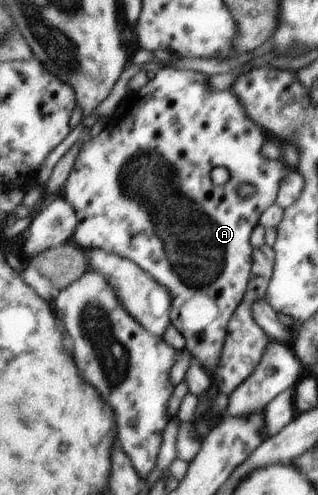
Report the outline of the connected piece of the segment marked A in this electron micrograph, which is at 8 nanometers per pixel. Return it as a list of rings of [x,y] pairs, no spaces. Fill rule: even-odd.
[[[171,65],[164,66],[157,70],[155,77],[149,79],[143,87],[135,92],[128,90],[121,99],[121,104],[117,105],[117,109],[107,118],[107,123],[103,129],[96,131],[96,134],[80,145],[77,157],[73,161],[73,167],[71,167],[63,186],[65,201],[73,207],[75,215],[77,215],[77,225],[69,241],[81,249],[85,247],[87,249],[101,249],[105,253],[114,253],[123,259],[129,259],[138,264],[143,271],[149,273],[159,285],[163,285],[170,292],[171,297],[171,327],[176,328],[183,335],[183,339],[185,339],[184,349],[189,351],[192,359],[197,359],[203,365],[203,369],[209,375],[213,375],[218,367],[219,355],[222,354],[222,347],[225,345],[226,331],[231,315],[234,314],[239,303],[242,302],[243,295],[246,294],[251,271],[249,237],[253,231],[253,225],[257,223],[261,211],[275,201],[275,187],[285,173],[281,161],[269,161],[269,159],[263,159],[259,155],[259,145],[263,143],[263,133],[259,127],[253,125],[253,121],[249,121],[243,115],[244,110],[241,105],[239,97],[230,88],[216,92],[209,91],[207,75],[204,73],[188,69],[175,69]],[[214,167],[224,167],[229,172],[229,179],[223,185],[211,183],[209,173]],[[245,181],[253,187],[253,193],[247,199],[245,197],[241,199],[237,195],[237,185],[245,183]]]

